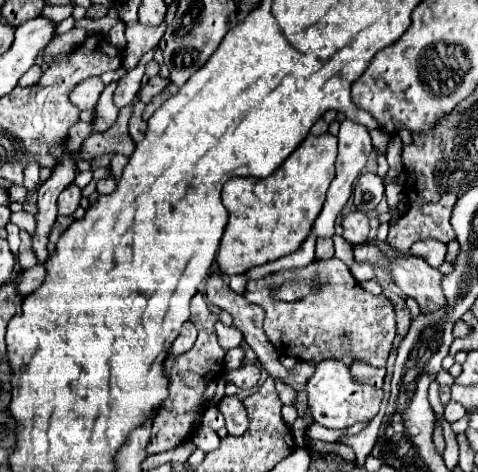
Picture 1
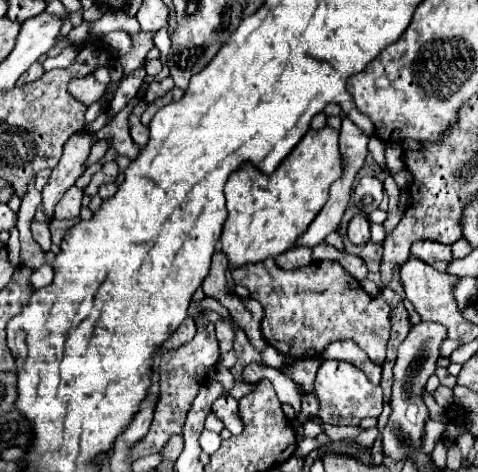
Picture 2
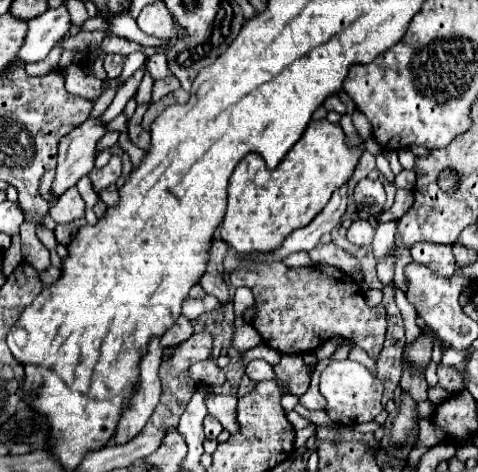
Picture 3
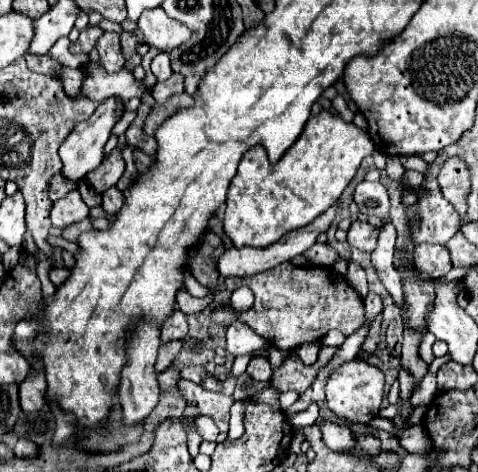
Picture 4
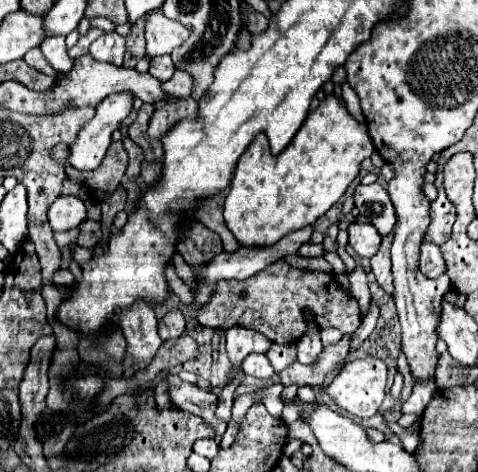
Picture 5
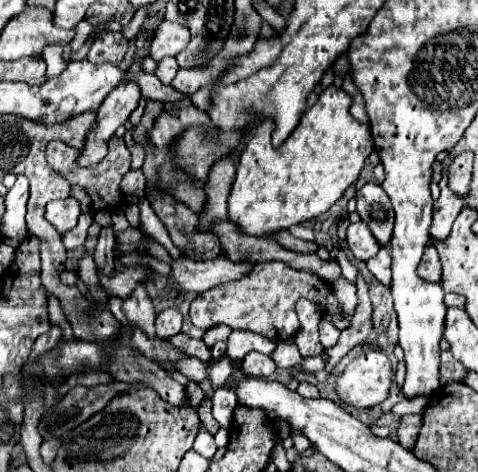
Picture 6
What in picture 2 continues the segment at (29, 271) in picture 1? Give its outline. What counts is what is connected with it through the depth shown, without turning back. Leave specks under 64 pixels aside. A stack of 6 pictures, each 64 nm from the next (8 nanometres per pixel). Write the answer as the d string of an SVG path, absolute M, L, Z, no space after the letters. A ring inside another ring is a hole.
M44 264L44 266L40 266L40 268L36 268L36 270L32 272L28 284L32 284L34 290L38 290L38 288L42 288L42 286L48 286L48 284L52 282L52 278L54 278L52 266L50 266L50 264Z

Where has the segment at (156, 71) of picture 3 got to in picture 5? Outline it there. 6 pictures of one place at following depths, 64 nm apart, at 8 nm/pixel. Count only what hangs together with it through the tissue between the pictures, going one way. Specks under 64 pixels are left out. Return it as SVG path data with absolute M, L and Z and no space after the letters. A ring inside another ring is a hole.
M156 56L156 60L150 60L150 74L156 76L160 82L166 82L172 78L174 74L174 64L170 60L170 56Z

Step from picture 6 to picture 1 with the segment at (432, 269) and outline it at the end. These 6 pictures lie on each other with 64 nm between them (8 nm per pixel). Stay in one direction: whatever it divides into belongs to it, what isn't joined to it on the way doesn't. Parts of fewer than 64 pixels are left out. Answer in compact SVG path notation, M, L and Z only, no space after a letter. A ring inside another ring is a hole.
M420 240L412 246L412 254L420 256L422 260L428 260L432 268L438 268L446 256L446 244L440 240Z

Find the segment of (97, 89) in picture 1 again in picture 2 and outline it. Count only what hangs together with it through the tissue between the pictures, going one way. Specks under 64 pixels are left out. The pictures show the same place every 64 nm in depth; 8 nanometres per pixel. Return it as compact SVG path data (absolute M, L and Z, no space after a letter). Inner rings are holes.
M86 76L86 78L72 80L70 86L68 86L68 90L70 90L70 94L72 94L78 102L82 102L84 106L90 106L90 104L98 102L98 100L104 96L106 86L100 84L94 76Z

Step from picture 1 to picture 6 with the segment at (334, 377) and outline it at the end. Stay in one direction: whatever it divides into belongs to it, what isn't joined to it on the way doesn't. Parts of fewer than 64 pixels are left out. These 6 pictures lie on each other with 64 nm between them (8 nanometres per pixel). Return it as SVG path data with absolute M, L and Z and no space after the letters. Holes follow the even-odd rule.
M368 350L354 358L336 380L336 396L340 402L366 410L386 400L392 384L392 366L384 352Z

